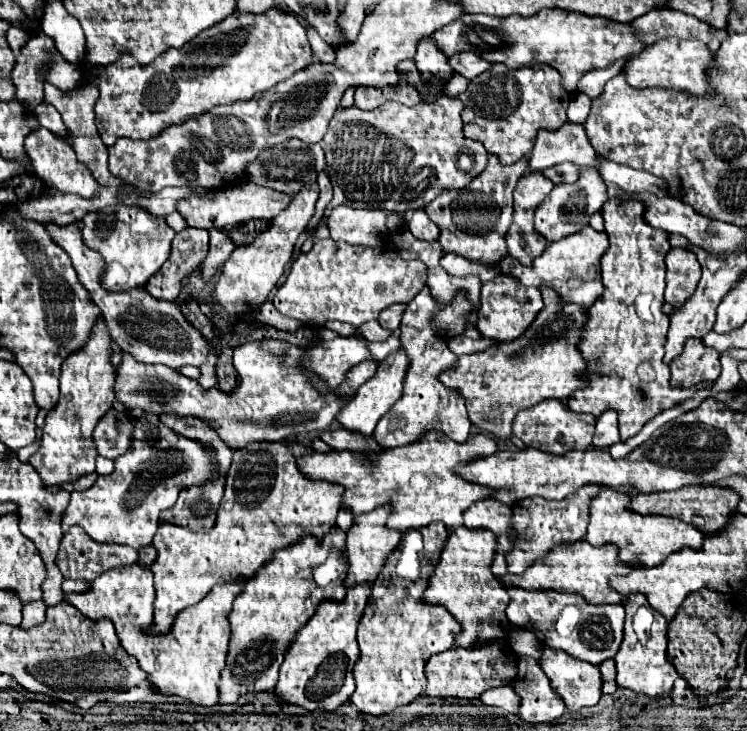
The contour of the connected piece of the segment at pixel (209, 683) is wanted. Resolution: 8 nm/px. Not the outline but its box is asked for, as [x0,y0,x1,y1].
[66,565,246,705]

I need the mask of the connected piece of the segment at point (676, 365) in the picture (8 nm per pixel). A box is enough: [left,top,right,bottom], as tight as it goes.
[670,337,720,385]

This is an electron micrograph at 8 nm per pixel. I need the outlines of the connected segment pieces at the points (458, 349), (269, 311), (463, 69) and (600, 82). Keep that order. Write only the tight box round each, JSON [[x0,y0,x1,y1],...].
[[448,315,494,355],[256,301,302,333],[448,53,492,79],[578,61,624,99]]

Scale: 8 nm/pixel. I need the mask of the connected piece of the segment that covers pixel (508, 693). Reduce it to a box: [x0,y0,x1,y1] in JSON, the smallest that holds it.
[480,687,520,713]

